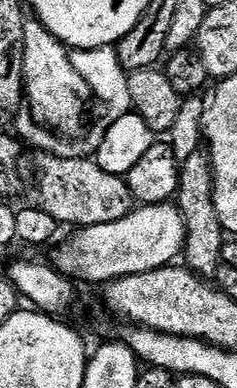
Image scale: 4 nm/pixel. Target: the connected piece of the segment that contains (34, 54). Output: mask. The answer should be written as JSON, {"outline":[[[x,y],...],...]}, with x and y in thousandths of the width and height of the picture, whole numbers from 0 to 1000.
{"outline":[[[127,46],[105,64],[105,245],[114,247],[114,276],[139,299],[139,314],[186,327],[194,338],[253,353],[274,363],[312,363],[359,338],[359,284],[376,276],[376,255],[397,253],[392,232],[367,219],[367,209],[350,209],[350,198],[333,188],[333,178],[316,178],[308,165],[308,144],[295,124],[278,121],[270,111],[253,111],[245,101],[194,75],[181,62],[152,46]]]}

